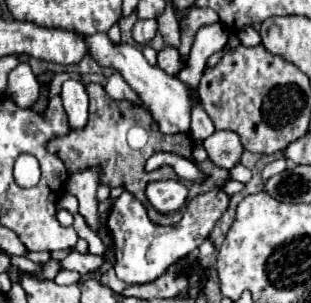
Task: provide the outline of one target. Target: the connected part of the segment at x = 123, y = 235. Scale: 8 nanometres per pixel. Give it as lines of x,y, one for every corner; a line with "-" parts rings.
212,189
188,203
180,223
164,227
164,225
154,225
148,219
144,205
134,197
130,197
128,193
124,193
114,201
108,213
108,231
116,245
116,265
114,265
116,275
128,285
142,285
156,281
160,275
166,273
170,265
188,257
194,249
198,249
204,243
204,239
208,239
214,225
228,209
228,203
230,197
222,189

